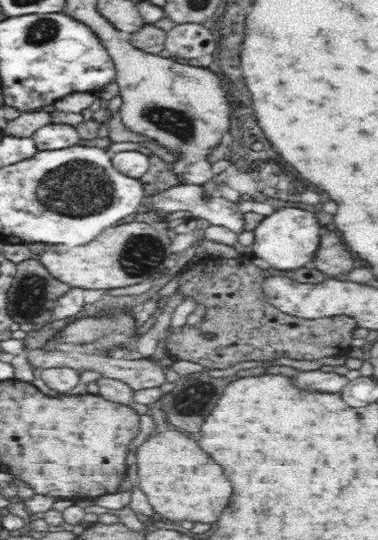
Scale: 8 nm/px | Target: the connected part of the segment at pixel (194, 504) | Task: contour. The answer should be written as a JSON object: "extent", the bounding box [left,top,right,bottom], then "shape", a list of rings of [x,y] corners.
{"extent":[135,429,231,524],"shape":[[[179,429],[154,432],[135,448],[138,487],[147,495],[158,517],[173,523],[188,520],[211,524],[227,505],[231,483],[223,477],[221,467],[211,463],[199,445]]]}

